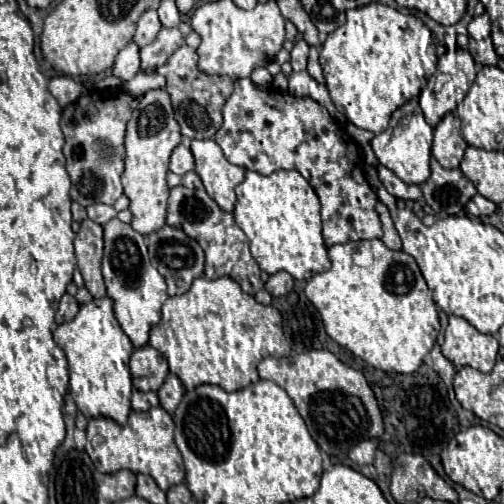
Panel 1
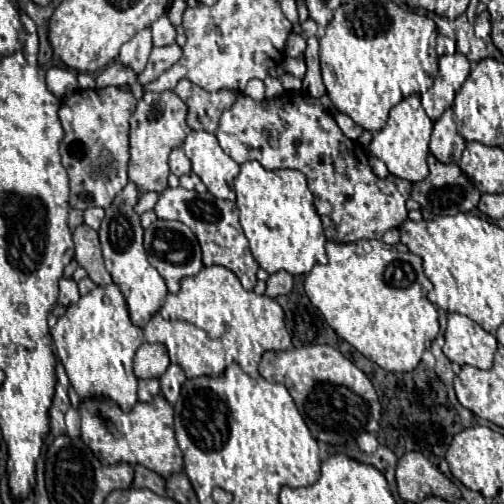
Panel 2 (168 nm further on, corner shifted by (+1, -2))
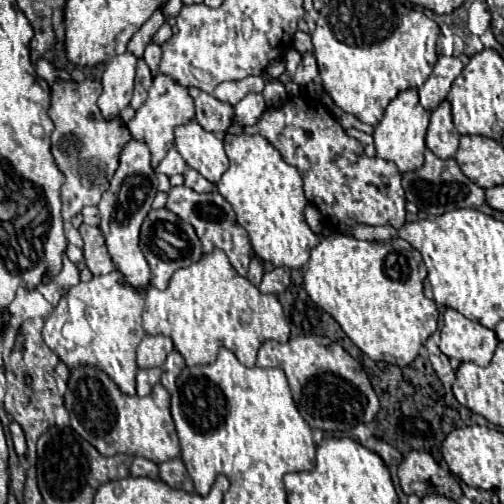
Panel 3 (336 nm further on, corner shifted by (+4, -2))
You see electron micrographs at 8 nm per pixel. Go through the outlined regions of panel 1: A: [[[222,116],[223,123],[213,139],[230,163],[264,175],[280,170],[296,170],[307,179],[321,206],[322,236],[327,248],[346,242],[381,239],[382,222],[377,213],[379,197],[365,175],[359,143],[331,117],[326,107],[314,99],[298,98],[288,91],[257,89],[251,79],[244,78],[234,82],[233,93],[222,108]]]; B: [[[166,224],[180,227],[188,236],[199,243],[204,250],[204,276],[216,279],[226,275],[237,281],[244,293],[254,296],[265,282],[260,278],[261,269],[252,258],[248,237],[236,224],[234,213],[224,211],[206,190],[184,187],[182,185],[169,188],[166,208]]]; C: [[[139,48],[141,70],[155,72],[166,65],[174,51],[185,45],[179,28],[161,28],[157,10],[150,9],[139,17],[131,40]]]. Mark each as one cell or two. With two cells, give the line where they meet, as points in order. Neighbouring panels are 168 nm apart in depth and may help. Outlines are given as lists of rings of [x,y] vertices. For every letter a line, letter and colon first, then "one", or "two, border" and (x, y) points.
A: one
B: one
C: two, border (161, 28), (149, 43), (139, 48)

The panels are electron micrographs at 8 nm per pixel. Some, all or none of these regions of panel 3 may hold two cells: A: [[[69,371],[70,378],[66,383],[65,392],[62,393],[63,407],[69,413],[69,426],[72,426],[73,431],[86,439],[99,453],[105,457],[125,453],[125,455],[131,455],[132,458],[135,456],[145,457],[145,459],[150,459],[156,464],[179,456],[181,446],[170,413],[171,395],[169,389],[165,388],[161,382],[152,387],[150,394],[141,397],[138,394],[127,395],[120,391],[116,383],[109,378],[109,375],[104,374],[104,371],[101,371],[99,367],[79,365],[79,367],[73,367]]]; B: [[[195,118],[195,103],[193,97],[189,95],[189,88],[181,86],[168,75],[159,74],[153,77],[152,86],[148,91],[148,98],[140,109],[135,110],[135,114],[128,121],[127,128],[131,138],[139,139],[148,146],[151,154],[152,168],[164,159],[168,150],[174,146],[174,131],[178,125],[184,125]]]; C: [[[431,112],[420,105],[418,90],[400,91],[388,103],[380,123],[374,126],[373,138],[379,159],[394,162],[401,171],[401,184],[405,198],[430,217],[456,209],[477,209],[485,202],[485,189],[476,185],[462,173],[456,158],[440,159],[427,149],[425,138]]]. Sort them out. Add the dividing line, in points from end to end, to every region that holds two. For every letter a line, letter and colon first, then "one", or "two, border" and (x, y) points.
A: one
B: one
C: two, border (426, 148), (424, 150), (423, 163), (412, 170), (405, 170), (401, 174)

